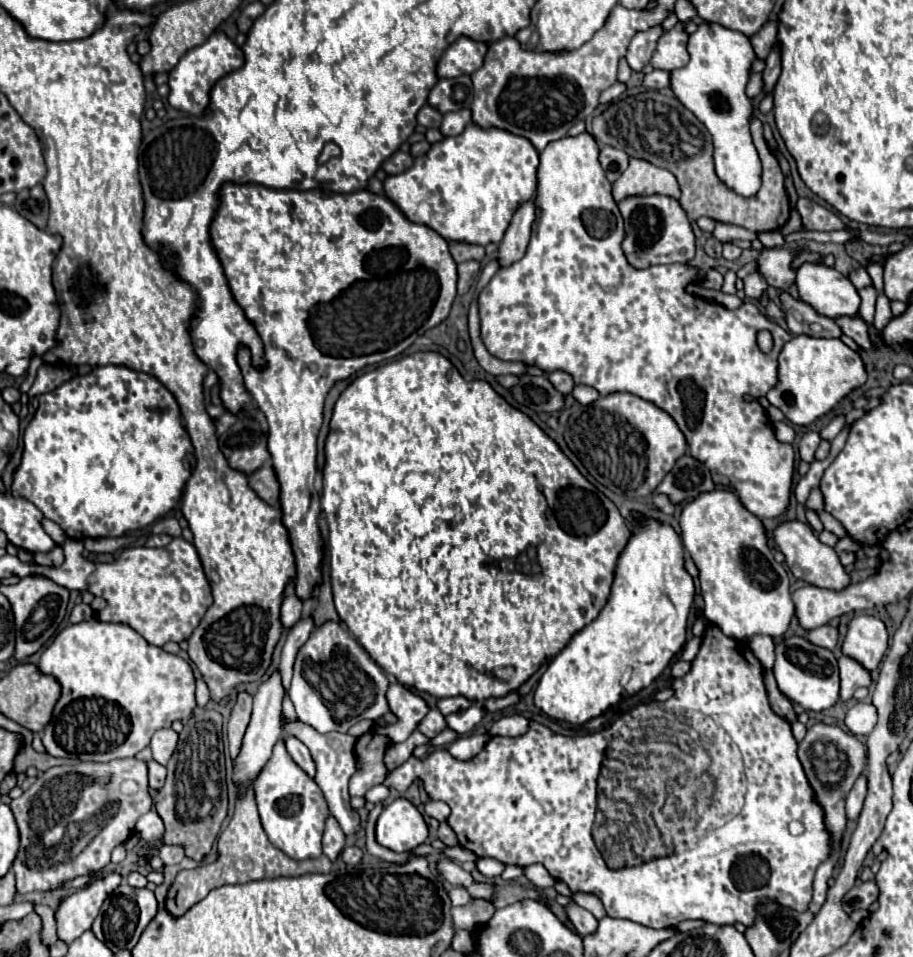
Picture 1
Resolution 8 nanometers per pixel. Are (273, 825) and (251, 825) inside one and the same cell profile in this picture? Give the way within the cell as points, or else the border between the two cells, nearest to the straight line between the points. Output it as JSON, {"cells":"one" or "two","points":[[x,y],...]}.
{"cells":"two","points":[[253,783],[259,818],[269,842],[275,848],[281,850],[281,852],[287,854],[289,858],[293,858],[293,860],[313,859],[322,855]]}

